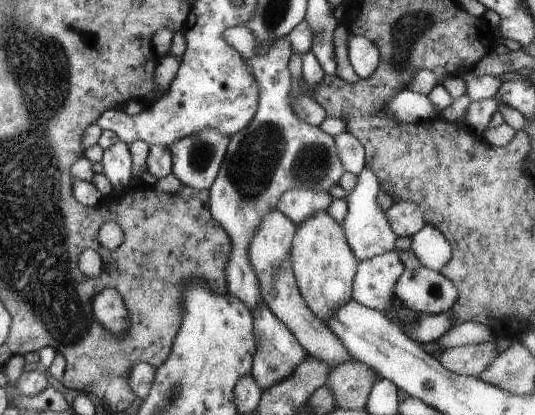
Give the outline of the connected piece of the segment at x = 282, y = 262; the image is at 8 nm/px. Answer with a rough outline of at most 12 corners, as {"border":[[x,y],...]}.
{"border":[[277,209],[248,246],[262,303],[311,358],[355,361],[305,306],[290,267],[297,229]]}

